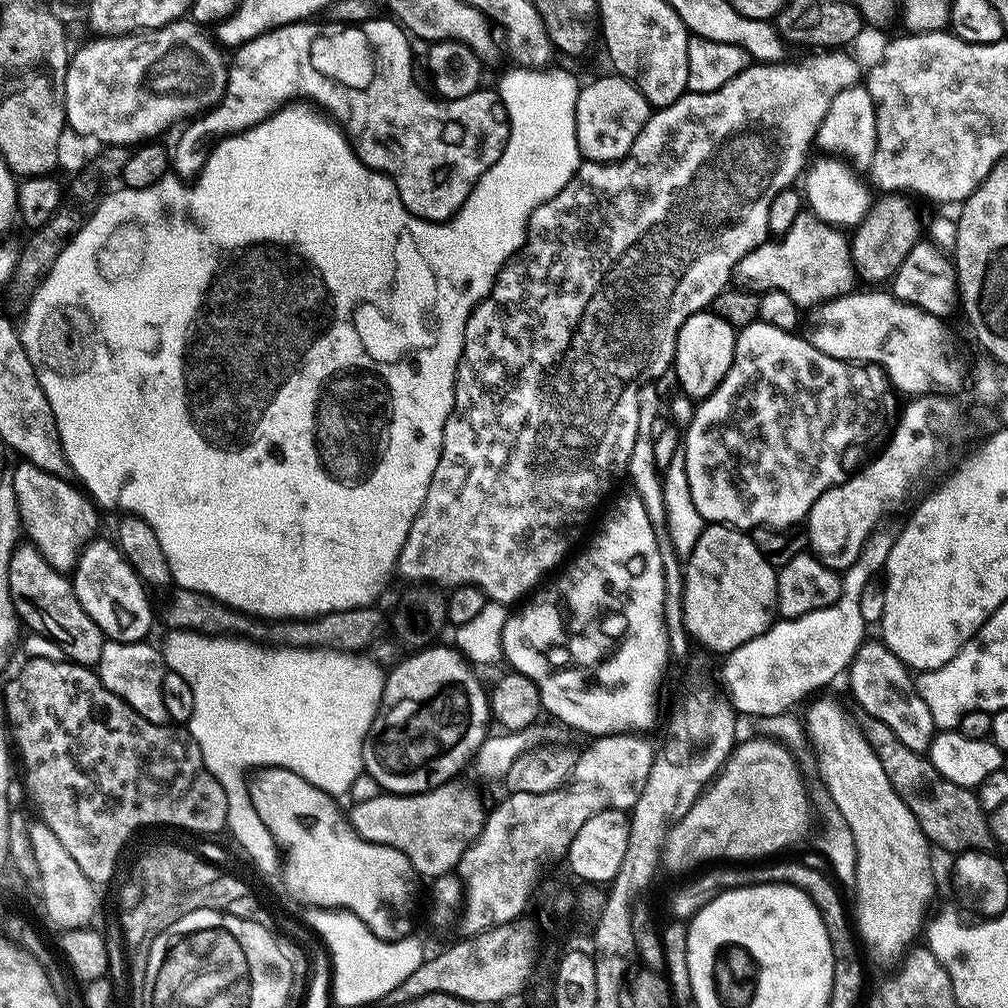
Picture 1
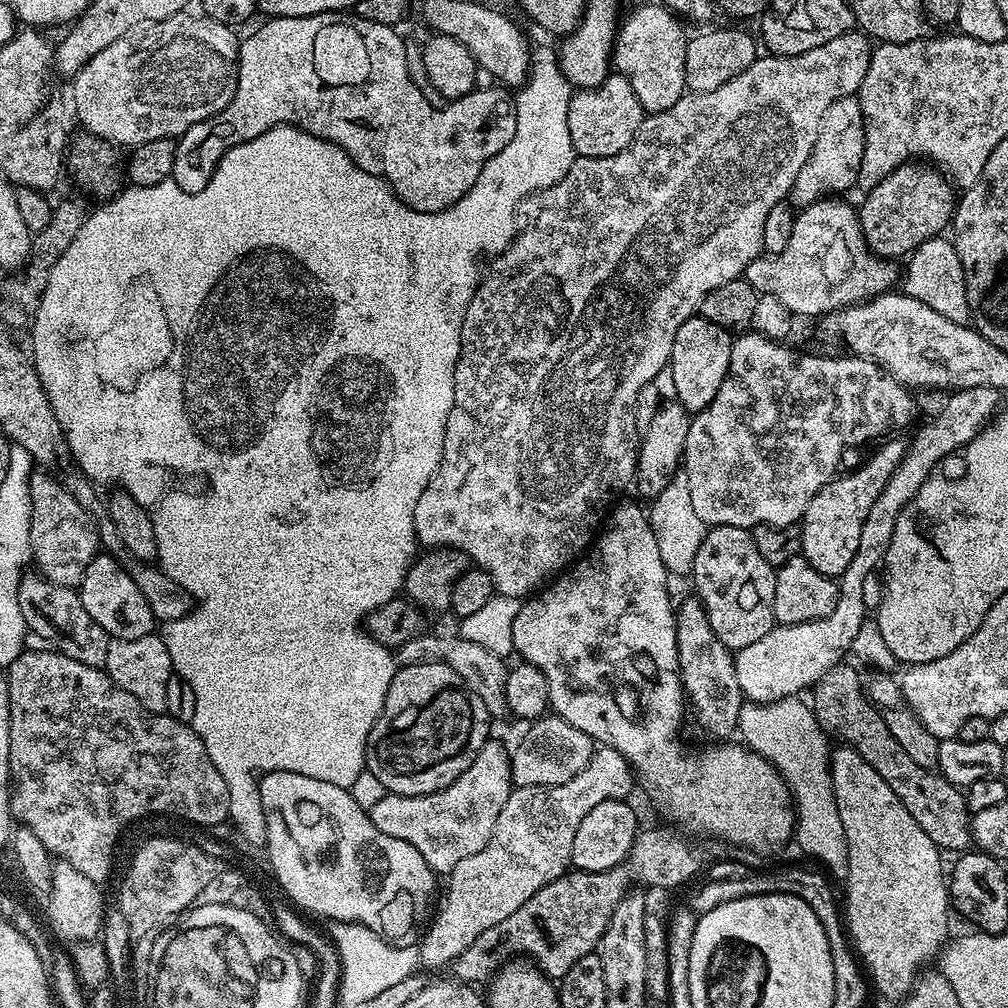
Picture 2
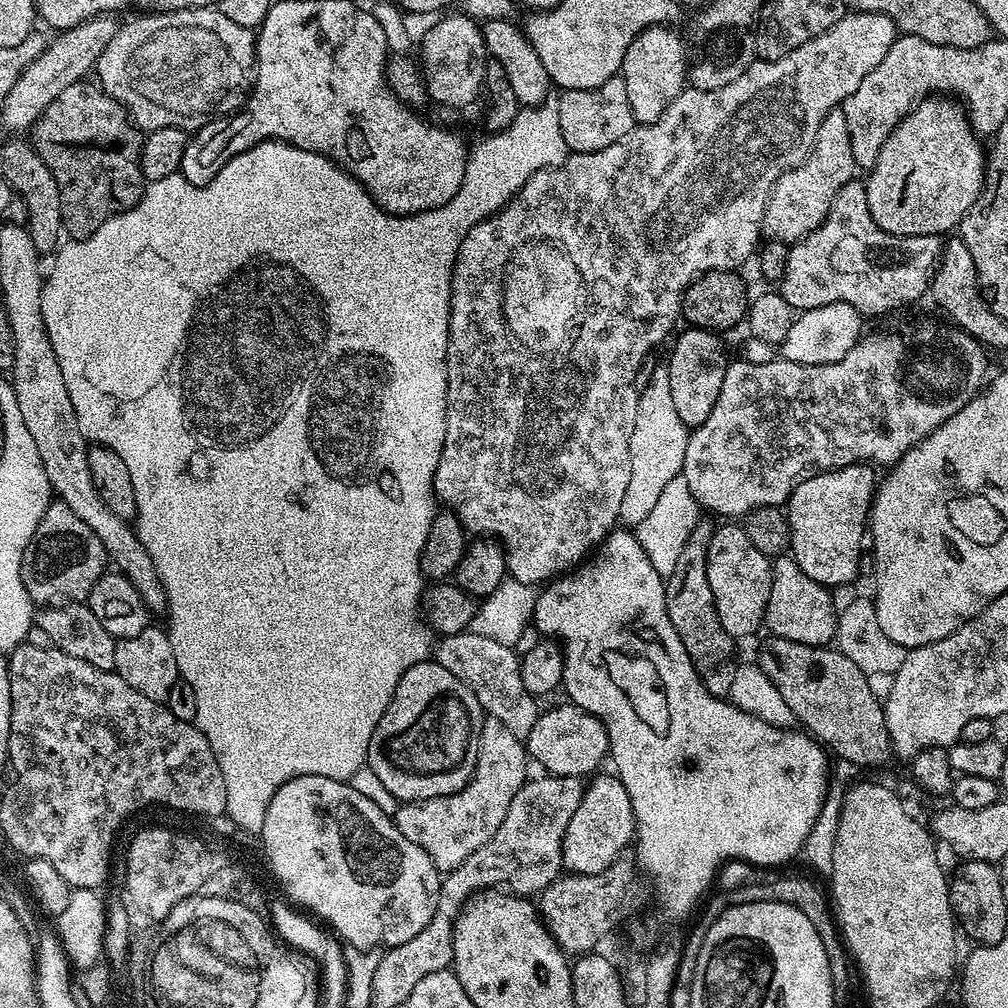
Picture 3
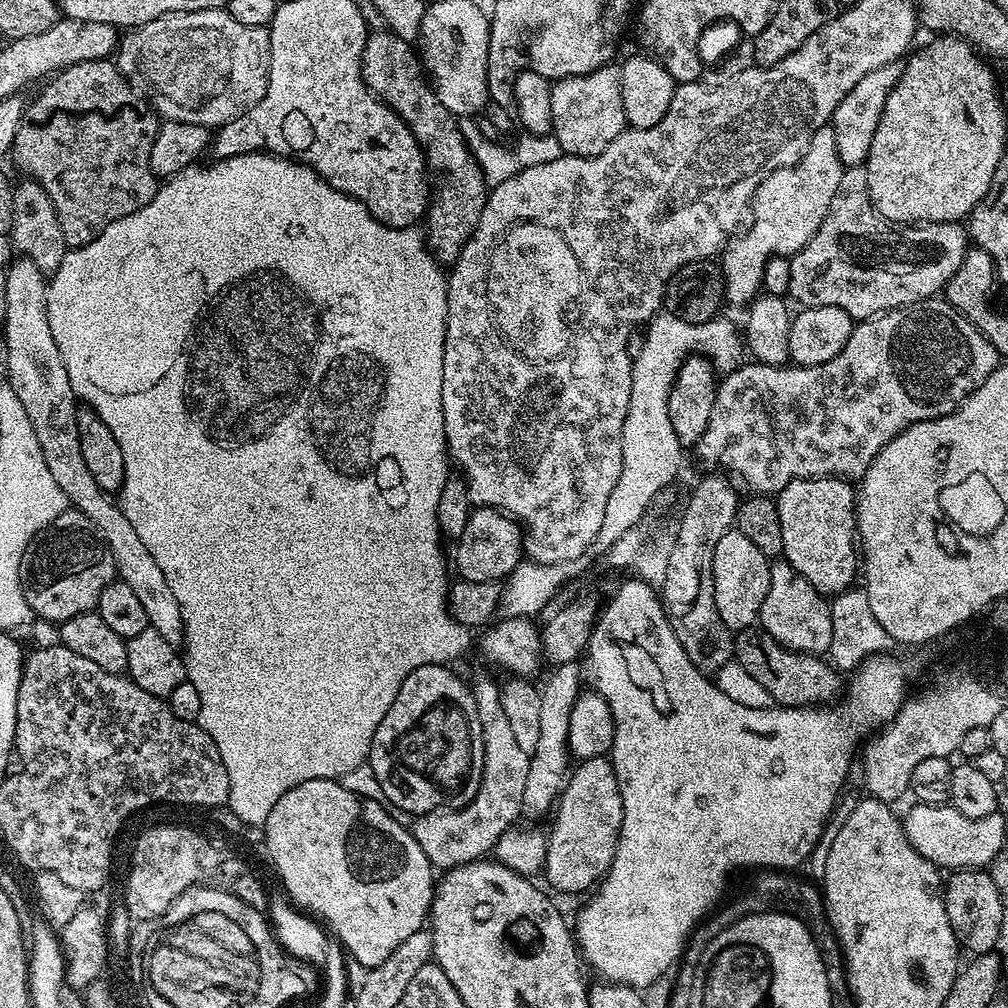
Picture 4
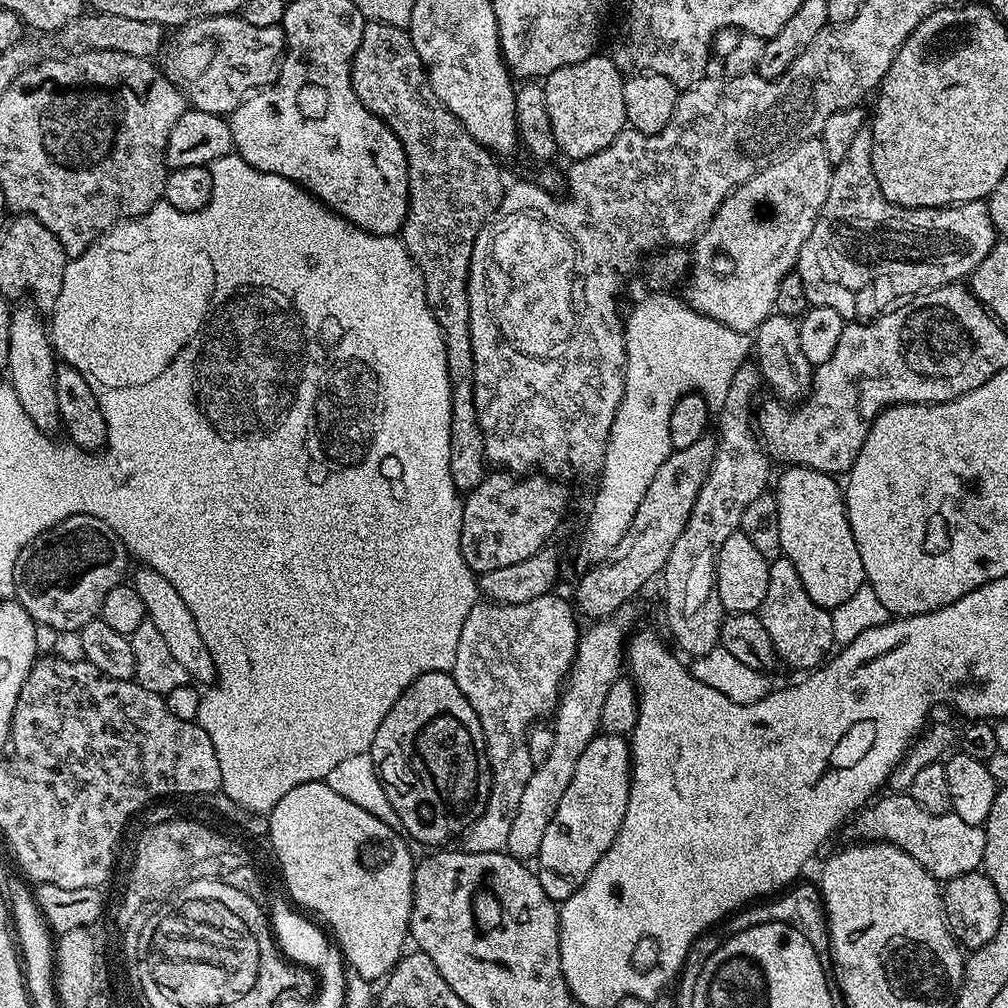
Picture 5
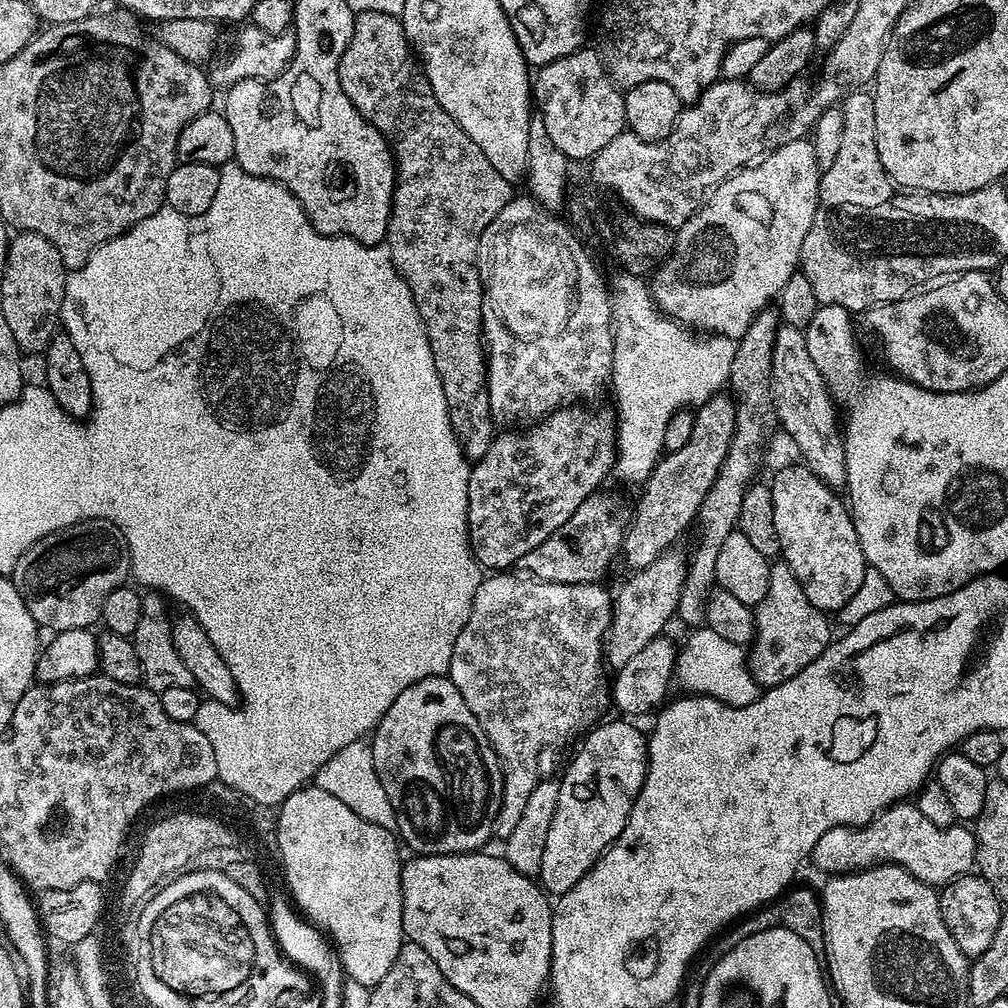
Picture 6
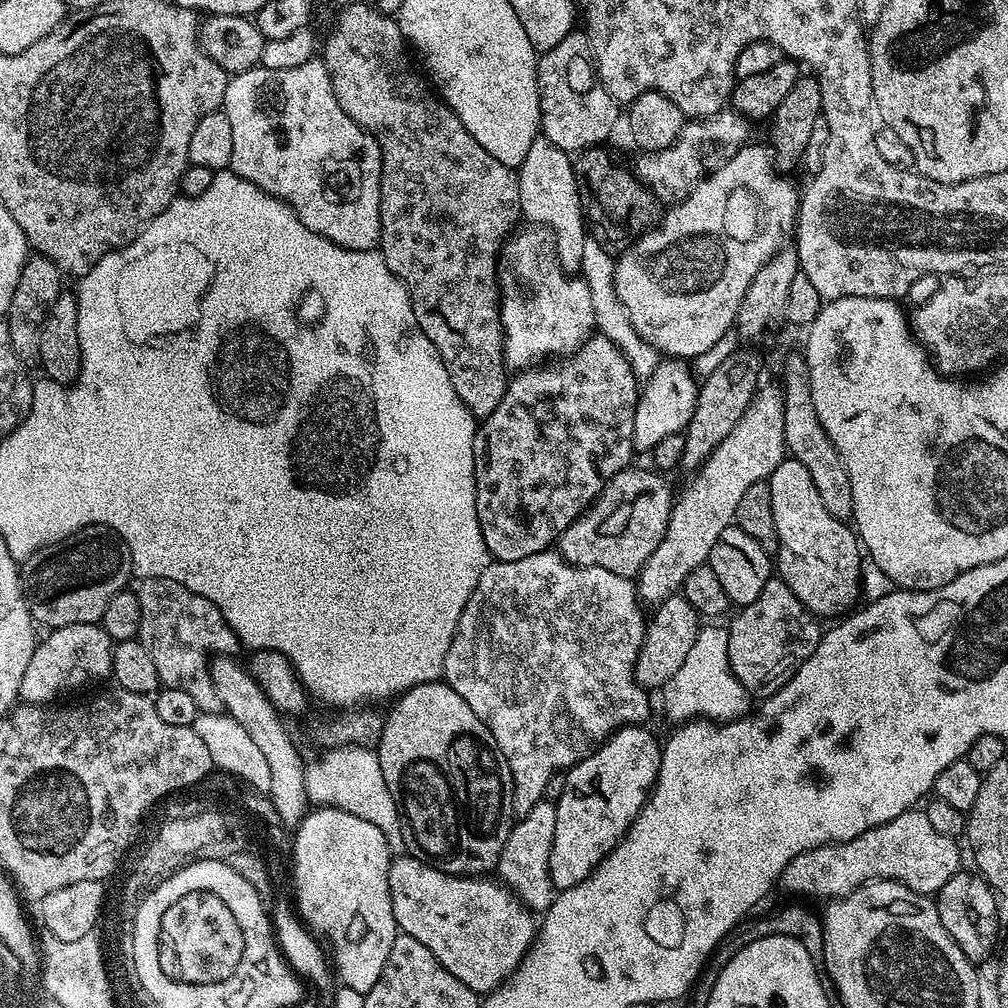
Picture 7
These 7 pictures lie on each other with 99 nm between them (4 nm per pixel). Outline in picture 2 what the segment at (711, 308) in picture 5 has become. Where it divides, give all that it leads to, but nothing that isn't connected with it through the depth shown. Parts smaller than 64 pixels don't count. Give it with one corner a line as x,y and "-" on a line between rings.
843,96
838,102
830,102
826,114
822,114
822,126
818,126
818,138
810,150
810,158
792,179
790,200
797,209
813,205
829,194
840,194
858,181
864,149
864,119
862,106
856,96

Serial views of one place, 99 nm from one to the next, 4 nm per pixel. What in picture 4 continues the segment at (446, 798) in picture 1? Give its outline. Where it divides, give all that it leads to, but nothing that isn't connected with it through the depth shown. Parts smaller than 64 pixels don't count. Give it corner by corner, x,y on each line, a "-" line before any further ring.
480,680
474,684
474,695
476,698
476,709
478,718
482,722
484,731
484,769
482,770
482,782
478,786
478,794
466,806
441,810
438,812
427,812
425,816
415,817
410,831
415,836
418,846
422,846
422,854
432,863
433,869
447,870
457,868
463,864
470,864
473,860
487,857
496,847
496,843
506,834
509,828
521,819
522,813
522,790
526,786
526,770
530,756
513,745
510,726
507,725
506,714
500,705
500,689
497,682
492,680

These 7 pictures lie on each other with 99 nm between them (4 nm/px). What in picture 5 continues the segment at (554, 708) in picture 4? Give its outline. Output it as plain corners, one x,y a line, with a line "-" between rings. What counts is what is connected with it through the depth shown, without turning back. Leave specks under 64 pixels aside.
620,607
613,615
595,621
591,625
592,629
579,637
576,656
572,659
572,666
554,709
556,721
550,724
554,746
550,749
550,756
533,767
526,782
526,790
522,790
522,802
518,802
518,814
514,814
514,822
510,822
506,851
516,860
528,862
538,854
542,846
542,834
546,834
546,826
550,826
554,810
558,810
558,802
562,802
562,794
566,794
566,786
570,786
570,778
574,778
574,766
578,758
582,758
582,750
586,750
588,743
598,735
606,694
610,686
621,679
620,667
623,669
626,664
624,631
636,620
636,612
630,607

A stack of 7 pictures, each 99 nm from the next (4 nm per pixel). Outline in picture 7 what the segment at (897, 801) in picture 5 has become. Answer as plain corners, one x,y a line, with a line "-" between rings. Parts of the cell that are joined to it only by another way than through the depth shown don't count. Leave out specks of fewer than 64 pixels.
909,810
898,814
898,818
894,818
890,822
886,822
882,826
874,826
870,830
866,830
866,834
858,834
858,838
850,838
849,840
842,840
839,842
829,842
806,850
802,854
798,854
798,858
794,858
784,868
784,873
781,874
778,881
779,887
785,888
788,892
793,892
793,897
804,898
800,896
828,896
827,898
839,898
842,896
849,896
854,890
858,890
863,884
871,884
874,880
897,880
900,884
905,884
910,890
914,890
923,896
932,896
939,892
942,886
946,886
946,882
950,882
950,878
954,878
954,874
961,871
962,864
960,864
960,848
956,840
946,838
946,834
938,834
938,830
934,830
934,826
930,826
930,822
924,817
923,811

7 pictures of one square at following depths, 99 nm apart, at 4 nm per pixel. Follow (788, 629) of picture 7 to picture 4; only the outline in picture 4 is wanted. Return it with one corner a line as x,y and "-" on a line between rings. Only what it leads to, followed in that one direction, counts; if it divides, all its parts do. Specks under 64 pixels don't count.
783,558
771,561
770,590
762,601
762,610
758,621
759,627
770,633
783,648
792,652
811,652
824,654
828,652
832,631
830,630
831,603
823,592
819,592
794,566

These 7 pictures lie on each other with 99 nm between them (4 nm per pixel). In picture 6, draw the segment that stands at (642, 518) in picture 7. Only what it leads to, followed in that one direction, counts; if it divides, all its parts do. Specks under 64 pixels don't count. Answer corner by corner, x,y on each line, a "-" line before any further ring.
603,494
586,498
574,514
542,546
534,546
530,554
520,559
519,567
531,579
558,582
559,584
594,584
600,575
621,555
624,547
626,520
616,513
612,500

